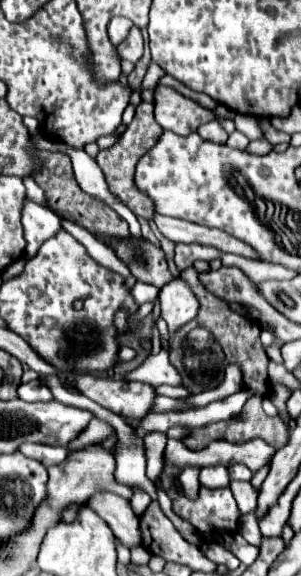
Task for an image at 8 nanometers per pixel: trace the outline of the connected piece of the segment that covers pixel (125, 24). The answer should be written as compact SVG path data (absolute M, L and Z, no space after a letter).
M114 17L110 21L110 25L108 25L108 35L110 35L112 43L122 43L126 39L130 27L132 27L130 19L126 19L126 17Z

